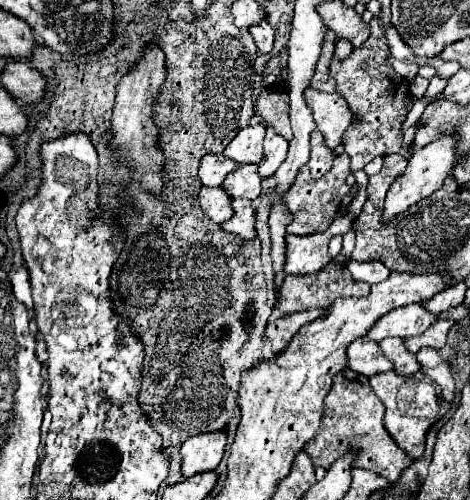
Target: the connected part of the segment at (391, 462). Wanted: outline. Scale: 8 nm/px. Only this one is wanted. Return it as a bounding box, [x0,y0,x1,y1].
[304,369,412,483]

